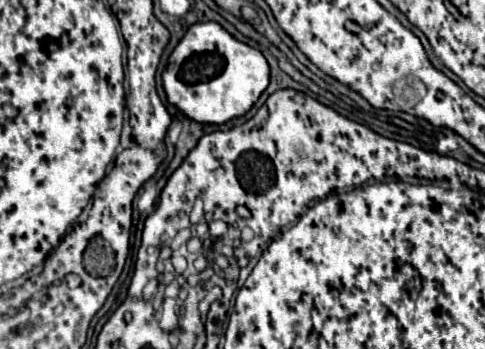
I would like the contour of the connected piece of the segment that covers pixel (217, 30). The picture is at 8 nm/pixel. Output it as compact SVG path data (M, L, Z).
M198 22L190 26L170 54L162 74L168 102L200 124L224 124L244 116L266 90L268 80L270 68L262 52L238 42L216 22Z

